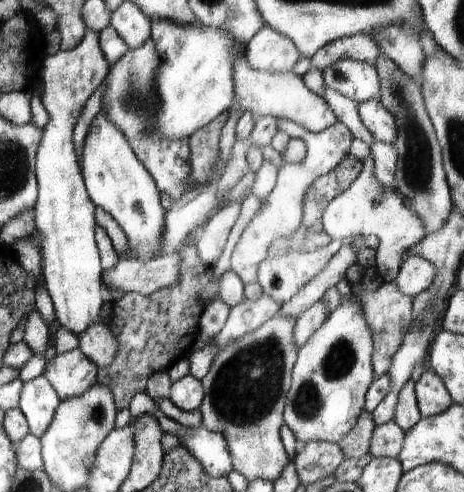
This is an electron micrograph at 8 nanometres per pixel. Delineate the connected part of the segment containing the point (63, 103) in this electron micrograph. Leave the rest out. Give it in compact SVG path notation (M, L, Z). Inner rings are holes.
M85 29L81 42L70 51L57 51L44 60L41 100L49 114L36 154L38 198L33 209L36 232L41 236L43 285L50 294L55 318L75 336L102 320L106 294L104 270L95 243L96 206L87 194L81 164L75 154L73 127L87 100L109 74L99 46L99 33Z

